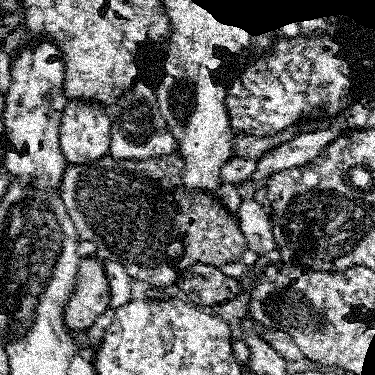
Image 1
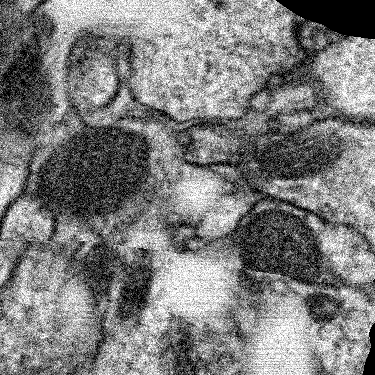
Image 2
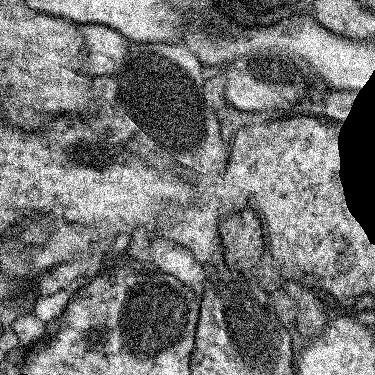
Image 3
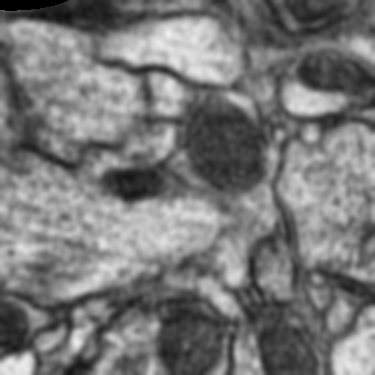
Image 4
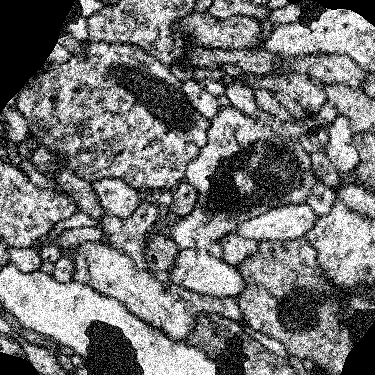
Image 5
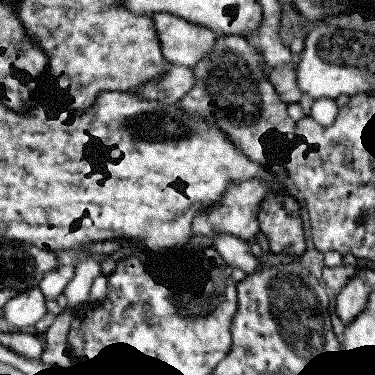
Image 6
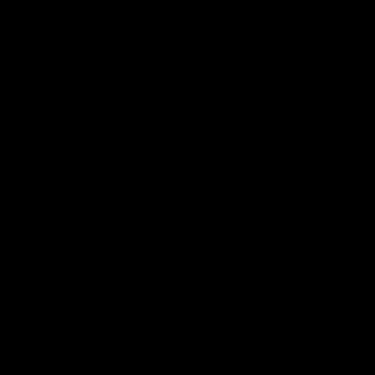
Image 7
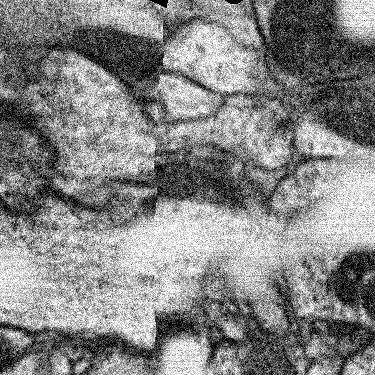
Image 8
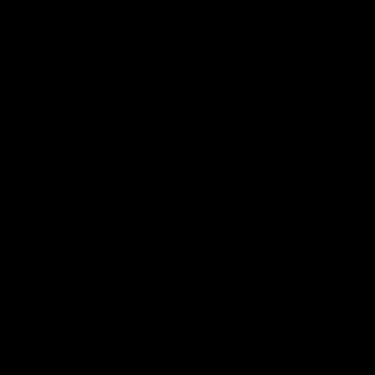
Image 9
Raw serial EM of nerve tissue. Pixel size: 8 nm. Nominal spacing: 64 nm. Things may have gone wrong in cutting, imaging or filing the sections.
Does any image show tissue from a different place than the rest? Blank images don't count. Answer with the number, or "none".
5

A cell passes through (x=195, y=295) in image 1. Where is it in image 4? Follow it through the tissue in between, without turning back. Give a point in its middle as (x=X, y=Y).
(x=275, y=268)

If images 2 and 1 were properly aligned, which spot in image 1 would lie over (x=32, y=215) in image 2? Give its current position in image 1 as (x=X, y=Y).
(x=83, y=152)

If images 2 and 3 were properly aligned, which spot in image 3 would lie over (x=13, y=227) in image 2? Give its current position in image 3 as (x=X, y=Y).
(x=88, y=37)

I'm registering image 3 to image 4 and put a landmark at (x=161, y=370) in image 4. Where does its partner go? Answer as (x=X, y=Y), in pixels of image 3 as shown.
(x=126, y=342)

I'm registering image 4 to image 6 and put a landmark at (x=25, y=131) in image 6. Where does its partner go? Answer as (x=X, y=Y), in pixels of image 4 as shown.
(x=19, y=187)

